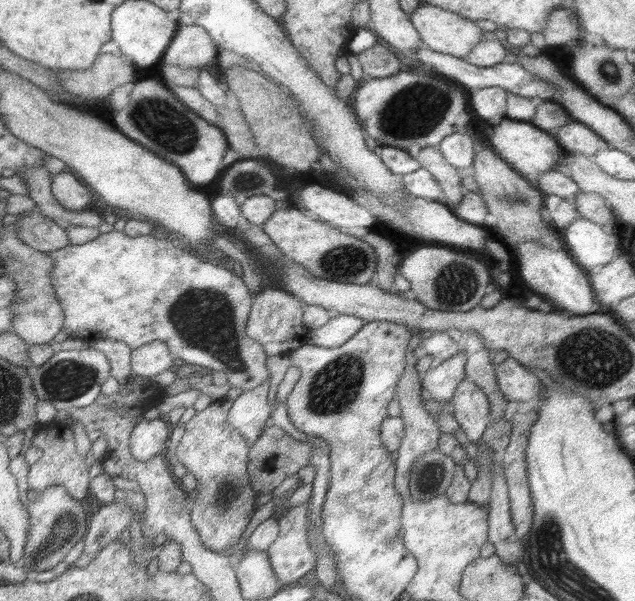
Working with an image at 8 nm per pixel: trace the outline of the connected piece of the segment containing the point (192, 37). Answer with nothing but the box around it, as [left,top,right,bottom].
[163,26,219,68]

